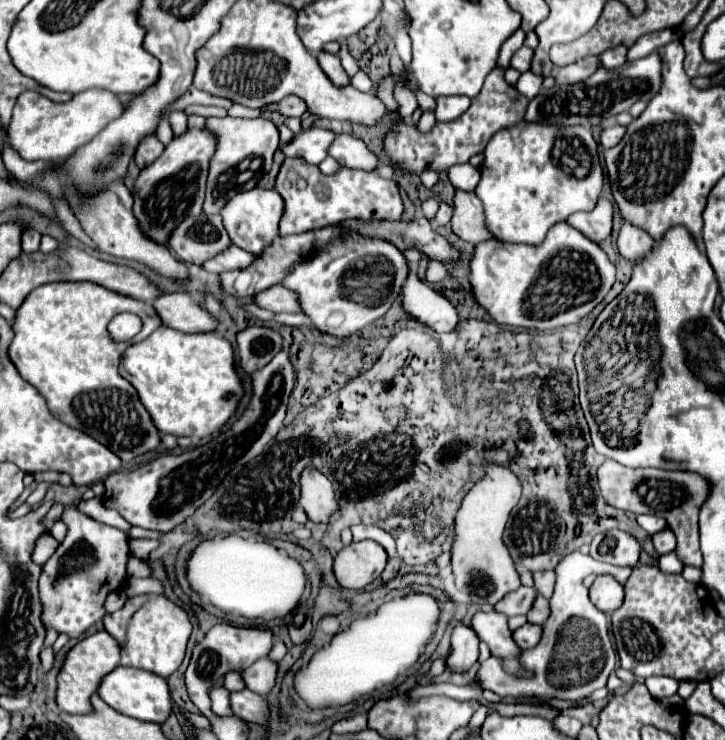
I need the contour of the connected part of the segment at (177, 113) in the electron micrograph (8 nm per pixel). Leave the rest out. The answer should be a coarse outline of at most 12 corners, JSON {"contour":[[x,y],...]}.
{"contour":[[183,110],[169,114],[173,134],[181,136],[187,130],[187,114]]}

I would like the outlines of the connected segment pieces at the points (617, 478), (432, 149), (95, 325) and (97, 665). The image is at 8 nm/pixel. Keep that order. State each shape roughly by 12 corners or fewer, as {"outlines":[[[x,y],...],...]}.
{"outlines":[[[605,460],[605,502],[667,520],[677,554],[701,566],[697,516],[709,484],[691,472]],[[495,68],[469,110],[421,134],[395,124],[385,152],[405,172],[469,162],[529,100]],[[93,282],[43,284],[9,358],[57,420],[123,462],[159,430],[119,376],[107,324],[161,326],[151,304]],[[105,630],[79,640],[57,674],[57,706],[89,712],[101,676],[119,664]]]}

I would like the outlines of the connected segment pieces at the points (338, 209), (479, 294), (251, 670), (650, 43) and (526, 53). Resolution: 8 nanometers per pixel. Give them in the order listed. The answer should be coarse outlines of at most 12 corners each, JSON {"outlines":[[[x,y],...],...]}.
{"outlines":[[[285,158],[279,234],[401,220],[393,180]],[[567,222],[537,244],[487,240],[469,258],[497,324],[585,318],[615,264]],[[261,658],[243,670],[247,690],[265,696],[275,684],[277,664]],[[673,30],[645,34],[629,48],[627,60],[645,58],[675,38]],[[527,46],[515,52],[511,66],[519,72],[531,68],[533,50]]]}

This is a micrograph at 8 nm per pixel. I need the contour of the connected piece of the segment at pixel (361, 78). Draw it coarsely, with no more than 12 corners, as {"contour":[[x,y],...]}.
{"contour":[[365,72],[353,76],[353,86],[361,92],[371,92],[373,82]]}

